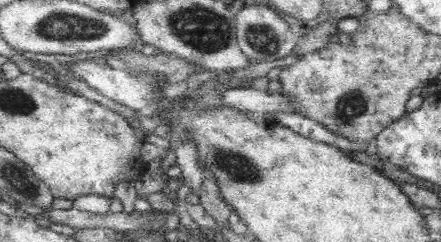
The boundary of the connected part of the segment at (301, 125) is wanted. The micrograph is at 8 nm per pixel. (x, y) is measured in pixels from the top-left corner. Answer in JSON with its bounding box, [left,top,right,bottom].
[266,111,369,152]

